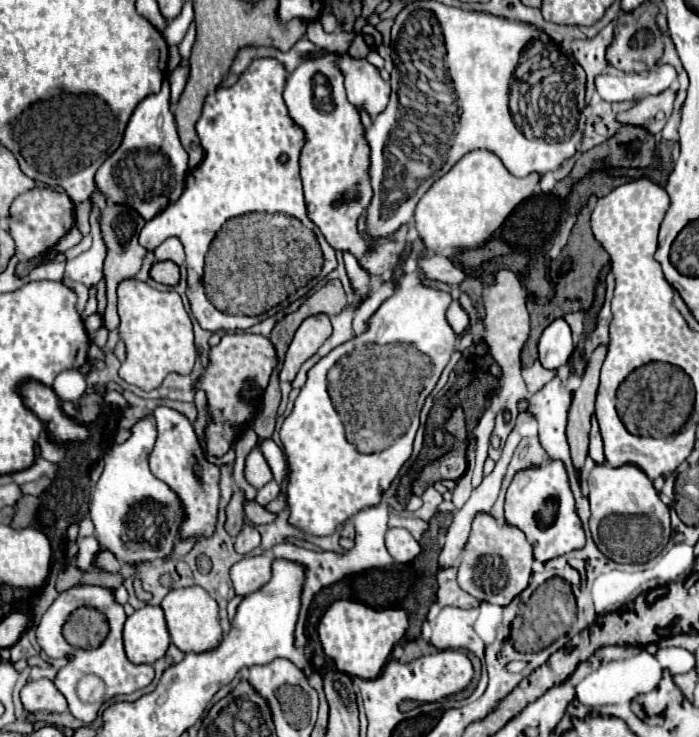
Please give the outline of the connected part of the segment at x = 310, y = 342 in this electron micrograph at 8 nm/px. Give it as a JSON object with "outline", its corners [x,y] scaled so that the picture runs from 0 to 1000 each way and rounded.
{"outline":[[[452,426],[438,431],[421,453],[421,461],[409,478],[406,497],[401,502],[401,518],[418,518],[429,502],[429,497],[452,480],[452,475],[469,461],[475,453],[472,431],[466,426]]]}

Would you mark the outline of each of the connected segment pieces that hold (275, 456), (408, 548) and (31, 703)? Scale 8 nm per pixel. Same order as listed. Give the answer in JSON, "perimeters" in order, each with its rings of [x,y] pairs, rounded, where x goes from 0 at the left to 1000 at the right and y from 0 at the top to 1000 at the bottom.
{"perimeters":[[[[381,594],[381,597],[372,600],[369,608],[372,608],[372,613],[378,616],[378,621],[381,621],[383,632],[386,632],[386,638],[389,638],[389,643],[392,643],[392,651],[401,657],[401,654],[406,651],[406,646],[409,646],[409,621],[406,621],[406,616],[401,613],[398,602],[395,602],[392,597]]],[[[558,716],[552,722],[552,744],[555,744],[558,754],[572,765],[589,763],[601,749],[601,738],[578,716]]],[[[46,923],[40,925],[31,939],[29,939],[34,963],[40,969],[52,969],[52,966],[97,966],[97,955],[94,947],[83,939],[83,934],[77,931],[74,923]]]]}

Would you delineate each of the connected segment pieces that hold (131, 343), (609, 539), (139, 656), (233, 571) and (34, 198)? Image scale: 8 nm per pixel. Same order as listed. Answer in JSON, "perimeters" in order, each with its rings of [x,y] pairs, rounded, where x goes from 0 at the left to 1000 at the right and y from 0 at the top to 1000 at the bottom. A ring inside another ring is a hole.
{"perimeters":[[[[195,377],[169,385],[172,410],[172,461],[180,467],[180,488],[172,513],[206,531],[216,531],[245,505],[272,507],[280,488],[275,437],[263,421],[260,404],[249,393],[229,396]]],[[[853,630],[841,651],[844,676],[844,719],[861,752],[878,763],[927,763],[938,757],[959,733],[959,689],[944,678],[933,651],[907,630],[876,635]]],[[[206,822],[180,839],[177,879],[189,901],[220,901],[240,877],[243,860],[229,822]]],[[[383,752],[352,754],[329,771],[329,784],[335,790],[338,809],[355,809],[372,801],[386,787],[389,757]]],[[[52,252],[52,255],[29,263],[17,274],[14,290],[11,290],[11,312],[23,328],[26,347],[34,353],[63,347],[106,307],[103,288],[106,288],[106,277],[94,261],[80,261],[80,258]]]]}

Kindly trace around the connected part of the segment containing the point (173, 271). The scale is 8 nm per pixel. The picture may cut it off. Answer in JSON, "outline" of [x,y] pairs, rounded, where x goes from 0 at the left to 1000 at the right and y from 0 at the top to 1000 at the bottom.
{"outline":[[[223,355],[215,366],[215,374],[237,388],[252,388],[258,383],[258,364],[246,355]]]}

